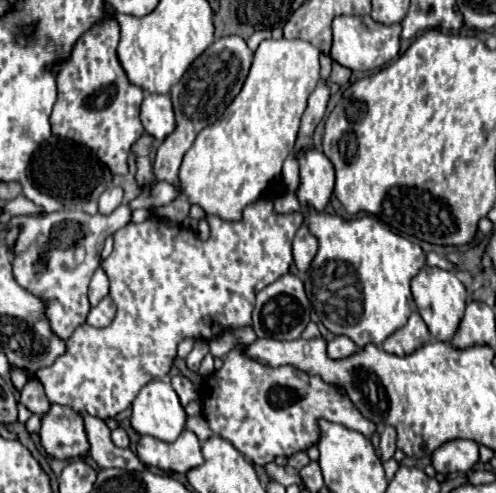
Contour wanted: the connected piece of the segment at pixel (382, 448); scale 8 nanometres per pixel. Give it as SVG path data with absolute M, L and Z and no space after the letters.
M384 427L384 431L380 433L380 445L378 445L378 455L382 461L392 459L396 451L396 431L392 427Z

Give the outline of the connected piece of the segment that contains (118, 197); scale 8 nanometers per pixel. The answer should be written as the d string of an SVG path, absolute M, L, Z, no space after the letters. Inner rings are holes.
M108 187L100 199L98 199L98 205L100 205L100 213L112 213L116 207L122 205L122 187Z

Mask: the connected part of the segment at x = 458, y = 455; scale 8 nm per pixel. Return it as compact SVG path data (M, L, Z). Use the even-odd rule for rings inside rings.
M468 439L448 441L432 453L432 465L442 475L452 471L468 473L476 463L478 463L478 443Z

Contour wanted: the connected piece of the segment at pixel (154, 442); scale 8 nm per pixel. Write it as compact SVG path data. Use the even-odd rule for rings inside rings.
M184 429L174 443L160 441L152 435L142 435L136 445L136 453L144 465L170 469L174 473L186 473L188 469L204 463L200 441L188 429Z

